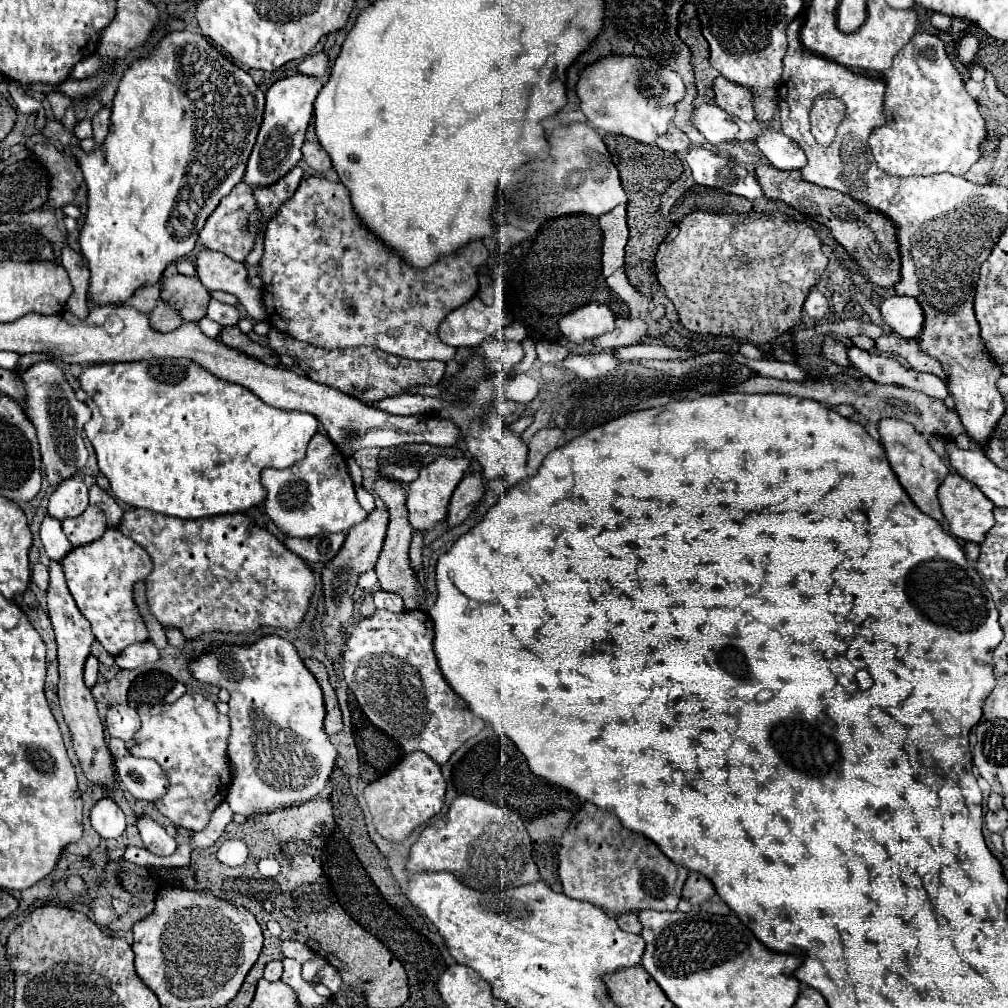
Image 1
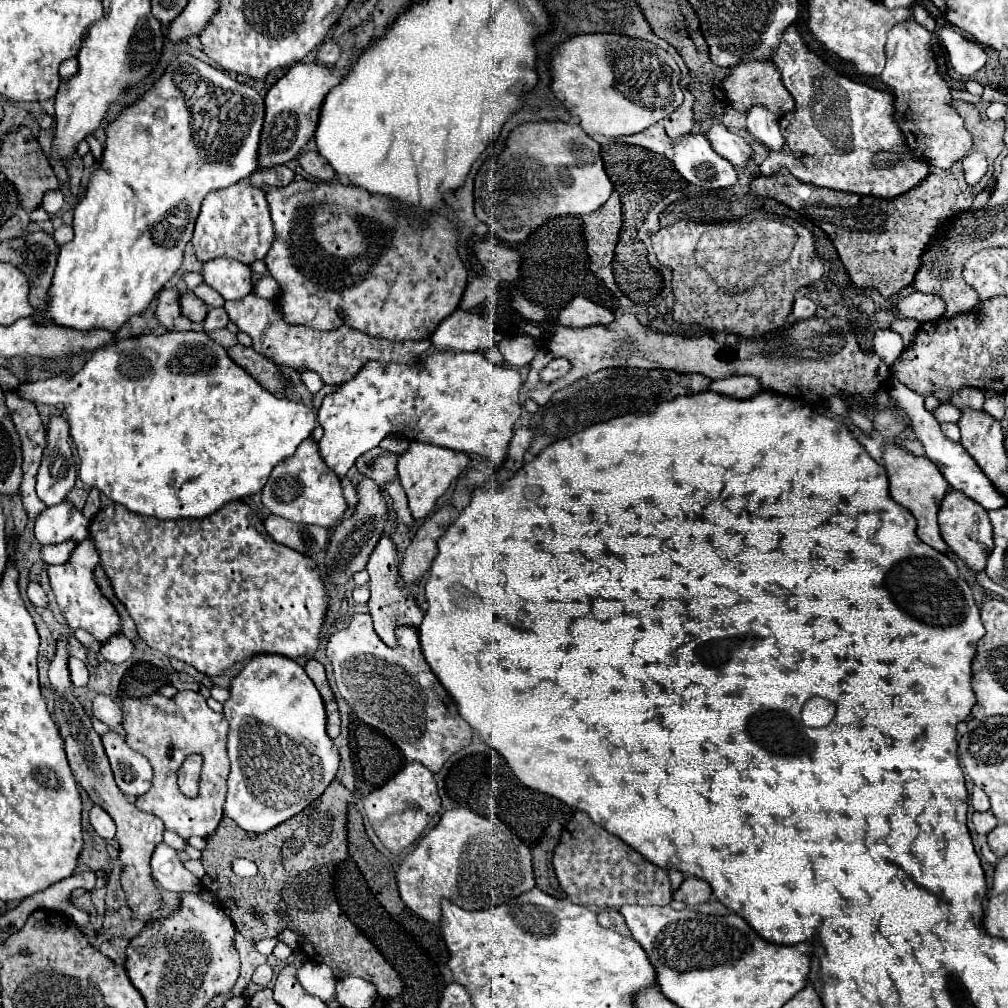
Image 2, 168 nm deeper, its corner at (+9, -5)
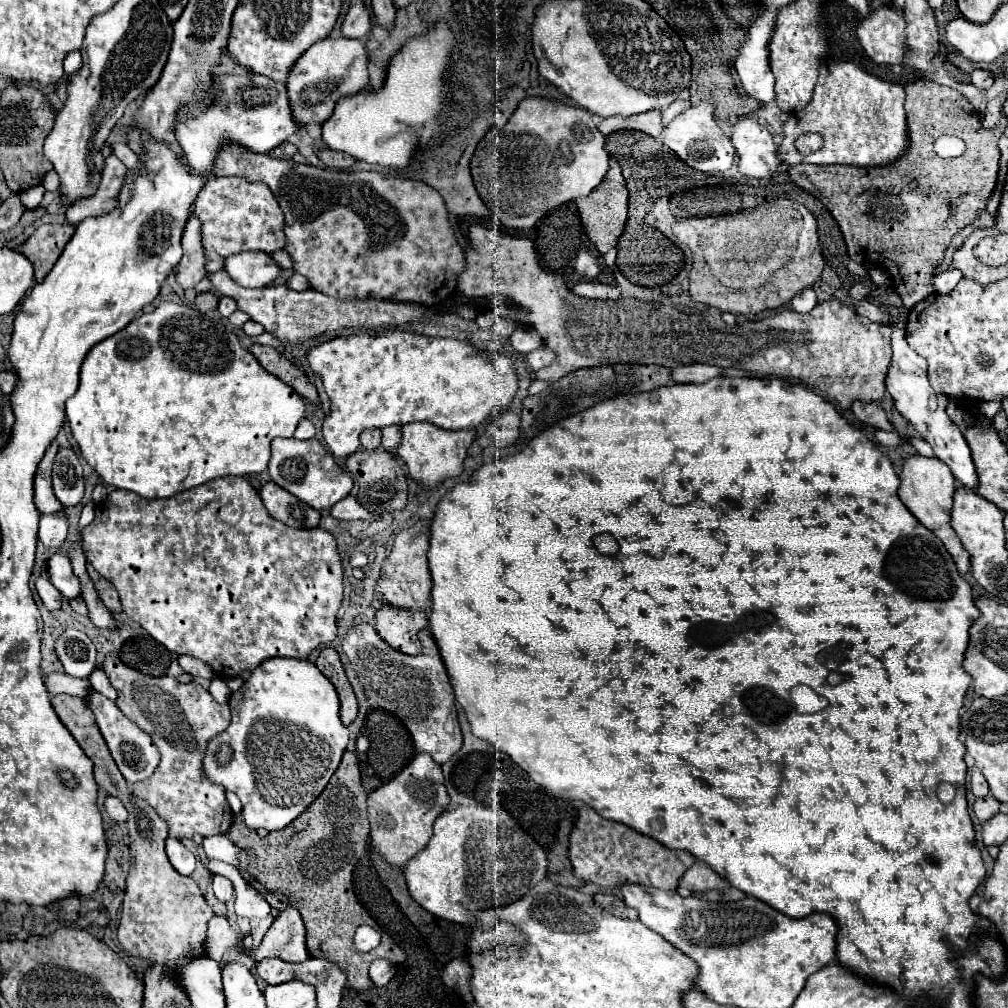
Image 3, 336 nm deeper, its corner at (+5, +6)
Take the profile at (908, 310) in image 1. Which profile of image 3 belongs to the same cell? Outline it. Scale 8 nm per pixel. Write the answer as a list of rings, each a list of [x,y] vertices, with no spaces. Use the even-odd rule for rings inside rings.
[[[949,269],[949,271],[937,273],[935,279],[933,279],[935,291],[937,291],[937,293],[947,293],[947,291],[951,291],[961,279],[963,279],[963,273],[961,273],[959,269]]]

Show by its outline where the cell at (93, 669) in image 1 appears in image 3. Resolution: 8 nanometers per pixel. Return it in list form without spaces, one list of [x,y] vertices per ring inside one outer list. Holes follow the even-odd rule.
[[[65,629],[55,641],[55,653],[71,677],[87,679],[95,669],[95,645],[79,629]]]

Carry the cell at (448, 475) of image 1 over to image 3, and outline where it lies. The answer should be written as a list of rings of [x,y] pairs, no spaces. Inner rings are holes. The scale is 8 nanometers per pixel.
[[[425,421],[401,425],[401,443],[397,447],[397,455],[405,461],[409,475],[421,481],[427,487],[435,487],[447,477],[457,477],[463,471],[463,461],[467,457],[467,449],[473,443],[477,429],[461,429],[461,431],[447,431],[435,427]]]

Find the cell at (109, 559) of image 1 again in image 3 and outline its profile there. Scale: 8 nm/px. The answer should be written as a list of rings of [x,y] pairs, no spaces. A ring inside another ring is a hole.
[[[63,553],[51,555],[47,561],[47,573],[49,573],[51,583],[63,593],[65,599],[73,599],[81,595],[81,585],[73,573],[73,567],[67,555]]]

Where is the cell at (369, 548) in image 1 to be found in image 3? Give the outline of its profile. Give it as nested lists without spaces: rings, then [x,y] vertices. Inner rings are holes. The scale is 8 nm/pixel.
[[[377,447],[375,451],[365,451],[359,449],[353,455],[347,457],[347,469],[355,475],[359,493],[357,501],[367,507],[369,511],[383,515],[383,513],[393,513],[397,509],[403,509],[407,503],[407,475],[403,471],[403,463],[399,461],[397,455],[391,451]]]

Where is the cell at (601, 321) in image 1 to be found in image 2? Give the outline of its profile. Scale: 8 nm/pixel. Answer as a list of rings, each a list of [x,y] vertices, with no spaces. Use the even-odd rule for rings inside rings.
[[[577,296],[569,302],[565,310],[561,310],[557,322],[567,328],[587,328],[587,326],[597,326],[597,324],[609,324],[613,320],[615,316],[607,308],[583,296]]]

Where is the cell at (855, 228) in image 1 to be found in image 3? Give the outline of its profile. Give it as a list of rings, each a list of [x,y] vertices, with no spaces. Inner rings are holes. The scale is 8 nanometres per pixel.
[[[917,79],[917,81],[911,83],[911,85],[905,85],[905,93],[907,93],[905,107],[907,107],[907,137],[909,137],[909,149],[907,149],[907,155],[903,153],[903,155],[897,157],[893,163],[889,163],[889,165],[881,165],[881,167],[855,167],[855,165],[805,165],[805,163],[801,163],[801,165],[789,167],[787,173],[791,175],[791,179],[793,179],[799,187],[803,187],[805,191],[813,193],[813,195],[815,195],[815,197],[817,197],[817,199],[819,199],[819,201],[821,201],[829,211],[831,211],[831,215],[837,219],[837,223],[839,223],[839,227],[841,227],[841,231],[843,231],[845,243],[847,243],[849,257],[855,259],[855,261],[861,263],[861,265],[863,265],[863,263],[877,263],[877,265],[885,267],[885,271],[887,271],[889,277],[891,277],[891,287],[901,295],[903,305],[905,305],[907,309],[911,309],[911,307],[917,305],[919,301],[927,299],[927,295],[935,293],[935,287],[933,287],[935,269],[937,269],[939,263],[943,261],[945,249],[949,247],[953,235],[955,235],[957,231],[961,231],[965,225],[969,225],[969,223],[973,223],[975,219],[979,219],[981,213],[985,211],[987,201],[989,201],[989,197],[993,195],[993,189],[995,189],[995,185],[997,185],[999,157],[1001,157],[999,147],[997,147],[997,141],[999,141],[999,135],[1005,131],[1005,123],[997,125],[995,129],[983,129],[983,127],[981,127],[981,121],[979,121],[979,115],[971,109],[971,105],[963,99],[961,93],[957,93],[955,89],[943,87],[943,85],[939,85],[939,83],[931,81],[931,79]],[[941,135],[957,135],[957,137],[961,137],[961,139],[965,141],[965,153],[959,155],[959,157],[955,157],[955,159],[943,159],[943,157],[939,157],[939,155],[933,151],[933,143],[935,143]],[[871,221],[873,221],[873,227],[875,227],[875,229],[871,229]],[[893,221],[895,221],[895,223],[893,223]],[[885,223],[887,223],[887,225],[893,223],[891,229],[889,229],[887,233],[885,233],[885,229],[881,229]]]

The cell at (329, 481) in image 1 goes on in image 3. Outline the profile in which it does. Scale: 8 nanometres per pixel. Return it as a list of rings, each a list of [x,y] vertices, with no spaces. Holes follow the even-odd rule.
[[[293,437],[273,439],[269,475],[279,487],[285,487],[289,493],[293,493],[295,497],[299,497],[317,511],[331,509],[353,489],[353,479],[339,469],[333,455],[315,437],[307,441],[299,441]]]

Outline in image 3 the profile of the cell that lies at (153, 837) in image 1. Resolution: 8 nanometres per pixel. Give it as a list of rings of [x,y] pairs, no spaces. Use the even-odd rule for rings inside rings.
[[[171,837],[167,839],[167,857],[169,857],[171,865],[183,875],[191,875],[195,869],[195,863],[197,863],[195,855],[185,845]]]

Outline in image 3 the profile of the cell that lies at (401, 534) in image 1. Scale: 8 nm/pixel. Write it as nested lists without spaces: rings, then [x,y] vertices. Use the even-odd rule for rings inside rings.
[[[379,605],[375,615],[375,629],[379,637],[405,655],[419,655],[421,641],[417,633],[427,627],[425,611],[391,611],[391,607]]]

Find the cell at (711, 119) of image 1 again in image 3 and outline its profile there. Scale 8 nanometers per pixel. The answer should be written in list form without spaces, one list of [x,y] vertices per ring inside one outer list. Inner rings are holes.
[[[743,117],[733,125],[731,141],[739,157],[737,169],[741,175],[753,179],[771,179],[787,169],[777,155],[773,135],[753,117]]]

